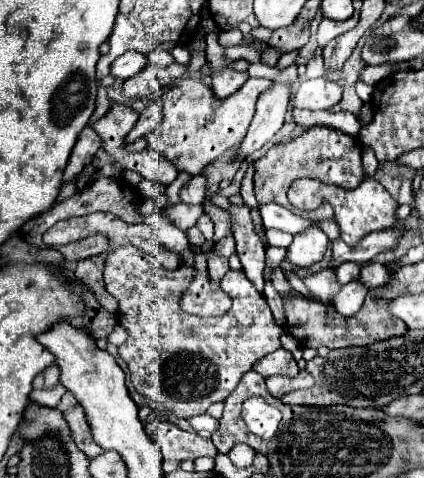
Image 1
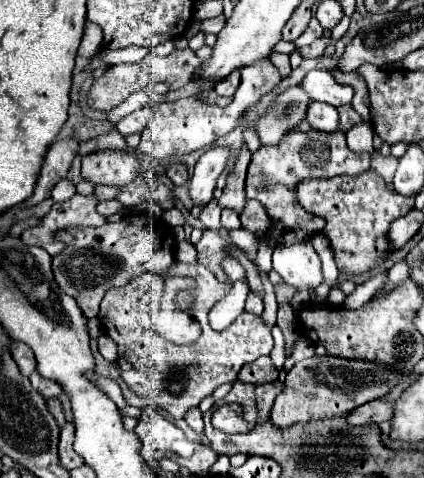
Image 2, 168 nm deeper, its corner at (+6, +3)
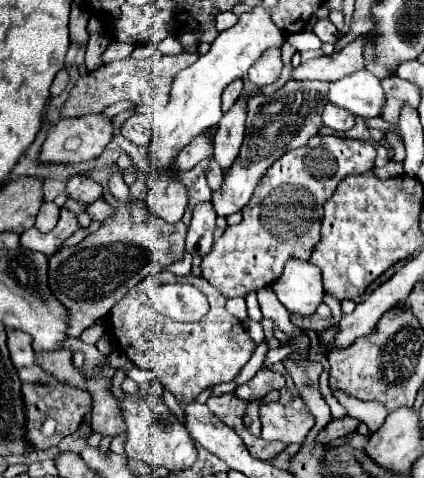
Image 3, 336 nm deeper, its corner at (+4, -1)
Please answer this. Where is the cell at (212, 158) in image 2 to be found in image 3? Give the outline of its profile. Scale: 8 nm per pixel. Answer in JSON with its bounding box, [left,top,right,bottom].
[186,202,216,254]

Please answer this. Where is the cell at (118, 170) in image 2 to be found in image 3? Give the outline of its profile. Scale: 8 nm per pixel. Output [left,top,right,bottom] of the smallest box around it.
[66,174,102,204]

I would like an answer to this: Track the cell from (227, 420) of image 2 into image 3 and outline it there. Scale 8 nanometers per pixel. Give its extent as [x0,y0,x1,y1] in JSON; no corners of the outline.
[242,398,262,436]

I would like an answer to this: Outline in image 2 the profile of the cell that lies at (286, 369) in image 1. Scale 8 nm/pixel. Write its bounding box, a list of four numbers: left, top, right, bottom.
[238,364,278,384]

